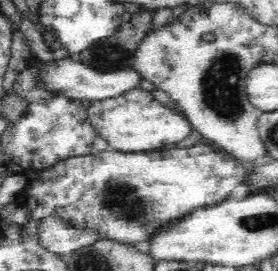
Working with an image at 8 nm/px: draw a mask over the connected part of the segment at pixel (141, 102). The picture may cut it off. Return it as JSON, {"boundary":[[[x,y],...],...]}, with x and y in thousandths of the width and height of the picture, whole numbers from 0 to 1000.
{"boundary":[[[507,321],[414,362],[335,369],[309,410],[313,443],[342,472],[342,491],[385,520],[392,550],[446,565],[572,554],[586,531],[658,517],[691,480],[658,421],[565,373],[543,336]]]}

